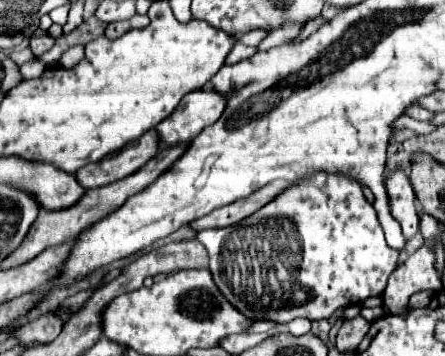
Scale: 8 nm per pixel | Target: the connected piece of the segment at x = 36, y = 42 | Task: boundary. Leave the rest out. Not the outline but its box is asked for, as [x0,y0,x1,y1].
[29,36,55,58]

